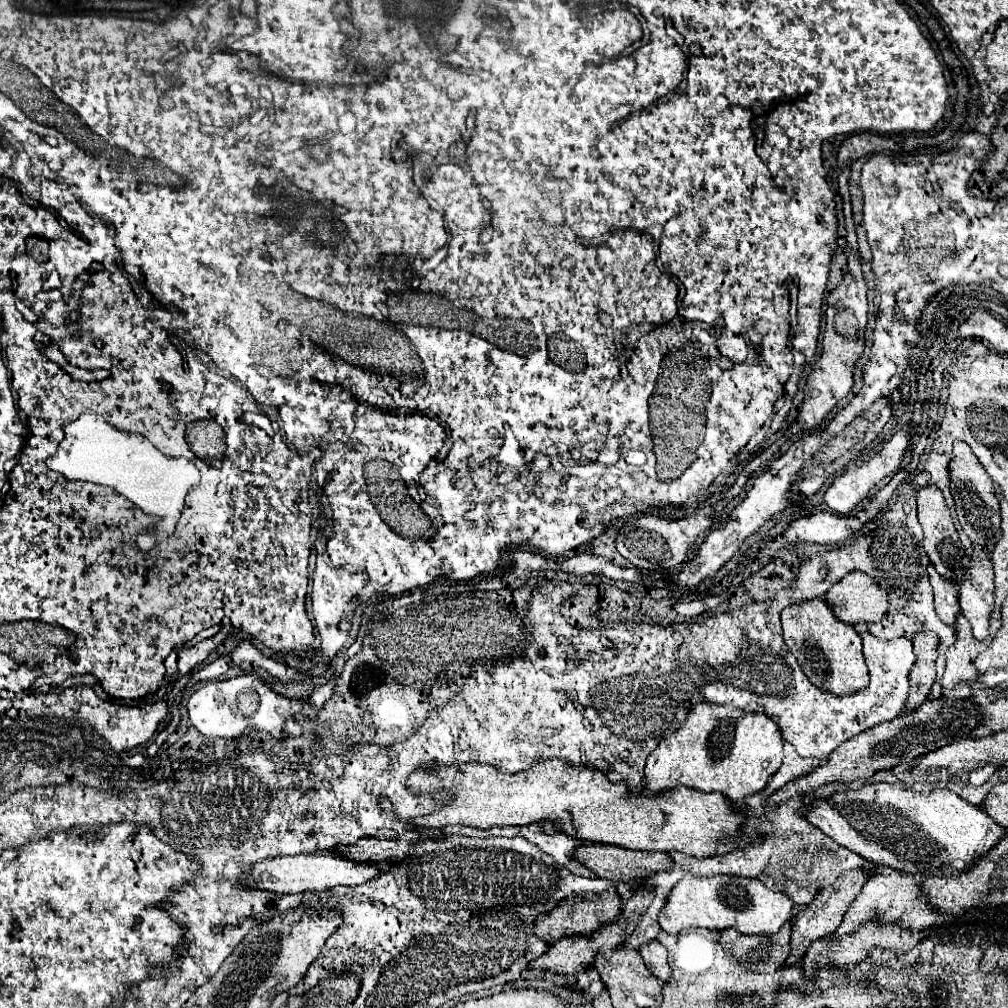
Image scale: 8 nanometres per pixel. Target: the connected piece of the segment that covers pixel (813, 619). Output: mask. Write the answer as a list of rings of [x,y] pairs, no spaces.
[[[825,598],[803,600],[781,610],[783,640],[791,654],[799,660],[805,676],[827,692],[851,694],[869,684],[867,664],[861,652],[861,636],[851,624],[843,624]]]

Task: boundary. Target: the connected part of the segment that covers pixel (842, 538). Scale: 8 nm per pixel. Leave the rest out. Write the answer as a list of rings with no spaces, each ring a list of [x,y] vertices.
[[[815,512],[791,524],[801,542],[843,544],[859,530],[861,522],[855,516],[839,516],[833,512]]]

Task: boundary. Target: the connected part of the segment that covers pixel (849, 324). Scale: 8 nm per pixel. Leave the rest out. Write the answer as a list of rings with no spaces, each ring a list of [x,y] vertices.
[[[849,170],[841,172],[841,182],[839,182],[839,194],[843,198],[843,216],[845,216],[845,228],[847,228],[847,246],[849,246],[849,256],[847,256],[847,274],[837,284],[829,296],[827,296],[827,310],[825,310],[825,332],[821,340],[821,356],[813,364],[811,374],[807,376],[807,384],[803,388],[805,398],[799,408],[799,422],[803,428],[817,428],[825,416],[837,406],[837,398],[845,398],[851,388],[853,388],[853,366],[861,358],[865,350],[865,326],[867,326],[867,286],[863,280],[863,272],[857,260],[857,234],[855,234],[855,224],[851,218],[851,202],[849,202],[849,190],[847,190],[847,176]]]

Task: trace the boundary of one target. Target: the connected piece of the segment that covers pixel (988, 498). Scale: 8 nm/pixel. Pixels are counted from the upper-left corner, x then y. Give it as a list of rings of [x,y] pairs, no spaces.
[[[953,442],[953,458],[949,462],[951,474],[951,494],[955,500],[957,518],[965,530],[965,534],[981,546],[995,546],[999,540],[999,502],[993,492],[993,482],[987,476],[985,468],[979,464],[975,454],[965,442]]]

